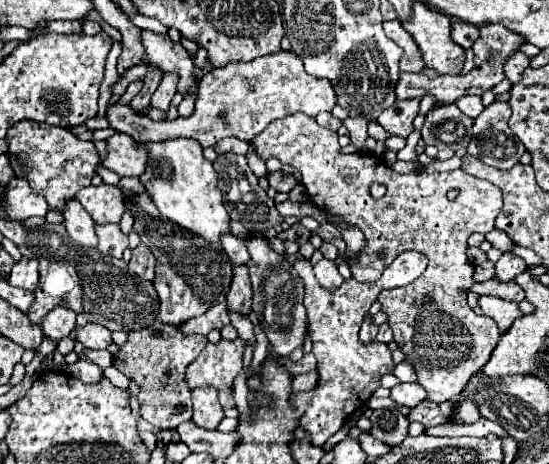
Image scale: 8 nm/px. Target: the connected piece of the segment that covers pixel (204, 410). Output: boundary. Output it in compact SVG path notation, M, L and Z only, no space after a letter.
M212 386L194 390L192 400L194 400L192 422L198 424L200 428L206 428L206 430L218 428L220 420L224 418L224 410L222 410L222 406L218 402L216 390L212 390Z

